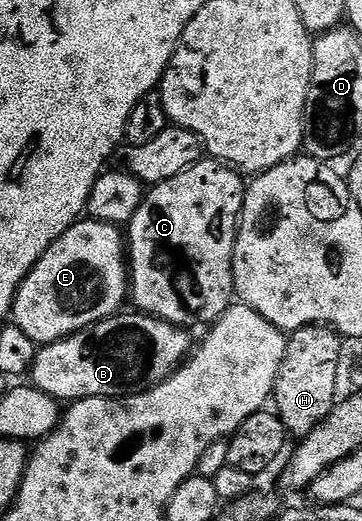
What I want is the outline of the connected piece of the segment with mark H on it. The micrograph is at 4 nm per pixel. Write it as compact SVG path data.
M316 325L290 332L285 345L285 361L281 361L273 392L274 410L285 425L288 436L308 435L335 408L335 390L339 387L339 358L343 355L343 346L344 340L332 327Z

